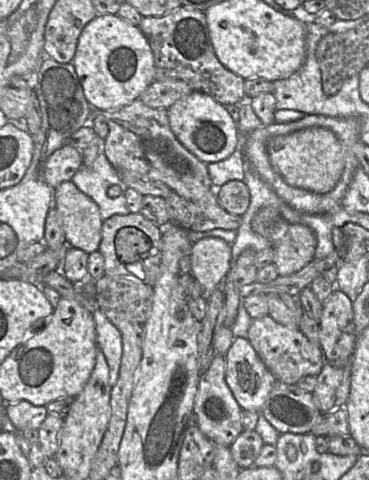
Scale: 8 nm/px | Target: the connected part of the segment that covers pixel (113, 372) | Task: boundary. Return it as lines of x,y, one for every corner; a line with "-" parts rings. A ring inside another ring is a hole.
96,309
93,318
96,324
97,345
106,358
109,384
113,387
118,380
123,353
121,333
101,310

